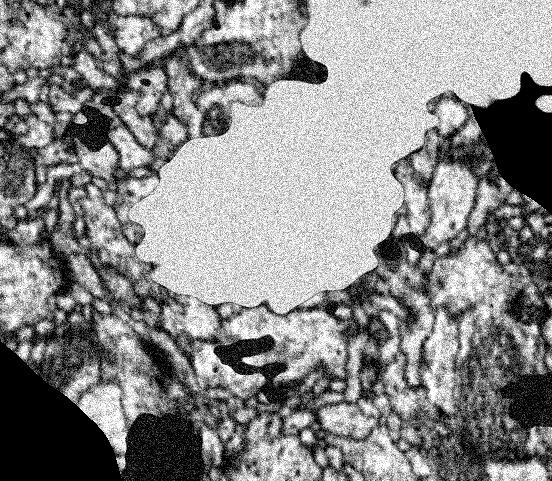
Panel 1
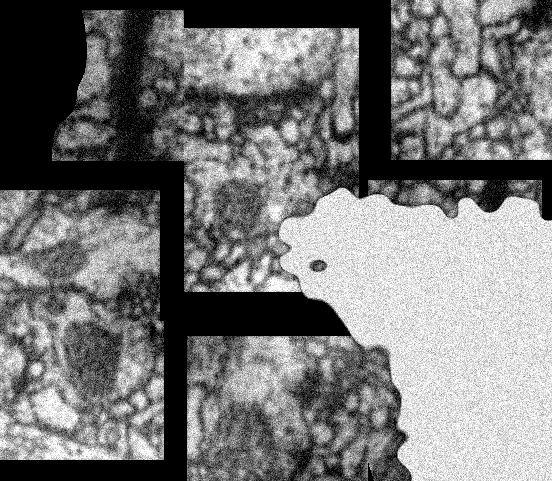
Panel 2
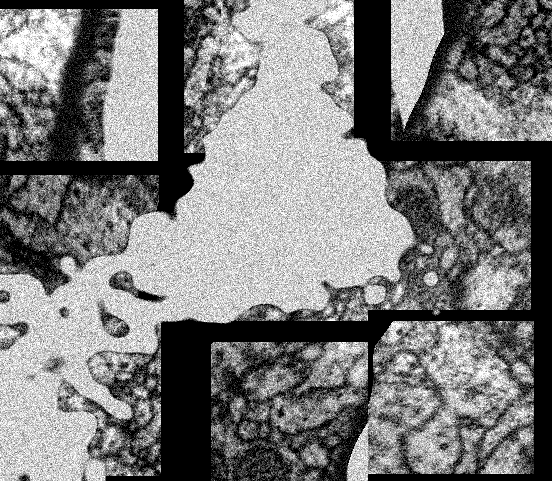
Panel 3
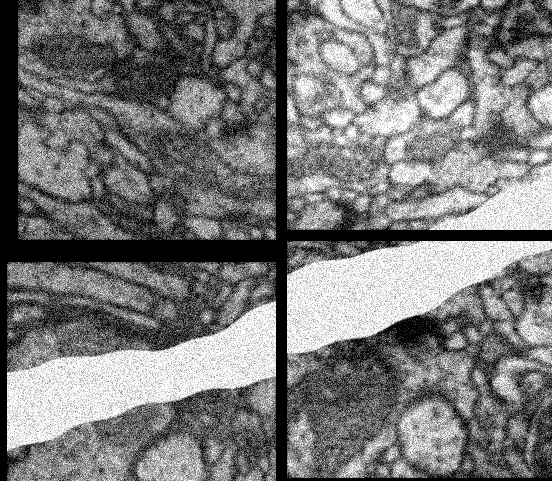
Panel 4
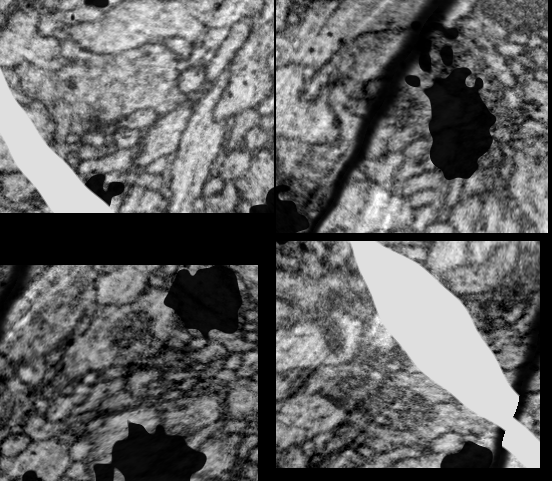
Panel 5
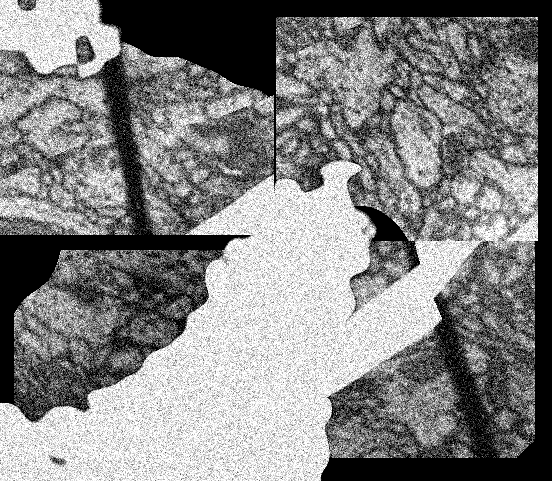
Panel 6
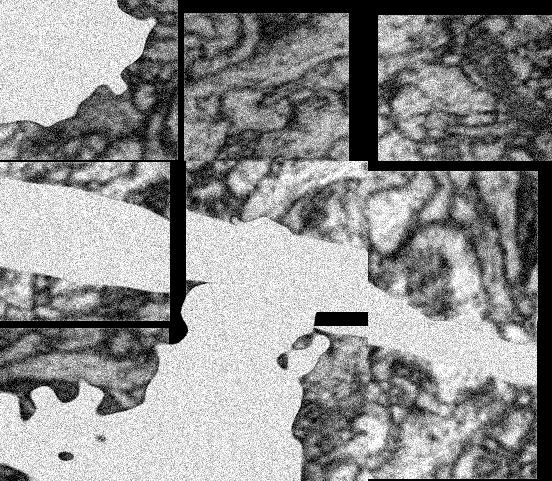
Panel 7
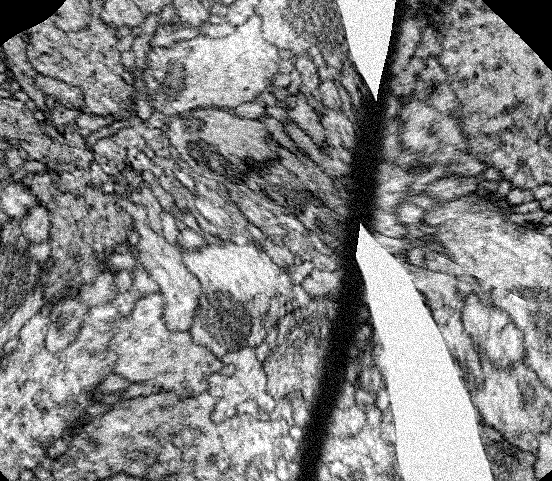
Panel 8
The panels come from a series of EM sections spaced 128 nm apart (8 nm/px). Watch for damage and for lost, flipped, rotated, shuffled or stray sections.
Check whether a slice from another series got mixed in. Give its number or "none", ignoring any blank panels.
4

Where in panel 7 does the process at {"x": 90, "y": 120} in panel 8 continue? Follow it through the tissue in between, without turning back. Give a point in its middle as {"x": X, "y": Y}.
{"x": 444, "y": 306}

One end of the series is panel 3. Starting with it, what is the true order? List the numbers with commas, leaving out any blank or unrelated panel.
3, 8, 2, 1, 6, 7, 5

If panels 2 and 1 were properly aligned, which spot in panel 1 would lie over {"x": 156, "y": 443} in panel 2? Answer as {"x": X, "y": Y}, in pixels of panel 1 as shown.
{"x": 416, "y": 294}

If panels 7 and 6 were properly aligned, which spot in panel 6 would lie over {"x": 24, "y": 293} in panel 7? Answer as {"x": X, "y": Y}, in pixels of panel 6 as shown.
{"x": 95, "y": 333}

